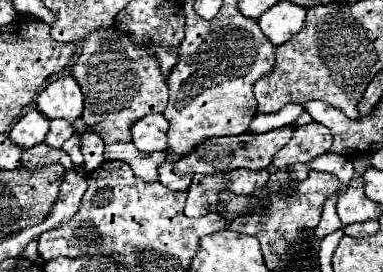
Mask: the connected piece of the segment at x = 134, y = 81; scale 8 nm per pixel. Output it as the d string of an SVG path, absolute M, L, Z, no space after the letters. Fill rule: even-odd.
M116 26L98 28L84 38L82 52L74 58L72 74L78 80L86 100L82 118L90 126L98 126L96 132L106 144L104 158L128 162L132 172L146 182L158 180L158 168L166 162L166 154L144 154L136 150L128 138L130 126L136 118L150 112L162 112L168 102L166 78L160 70L154 46L136 44L132 34L118 30Z

